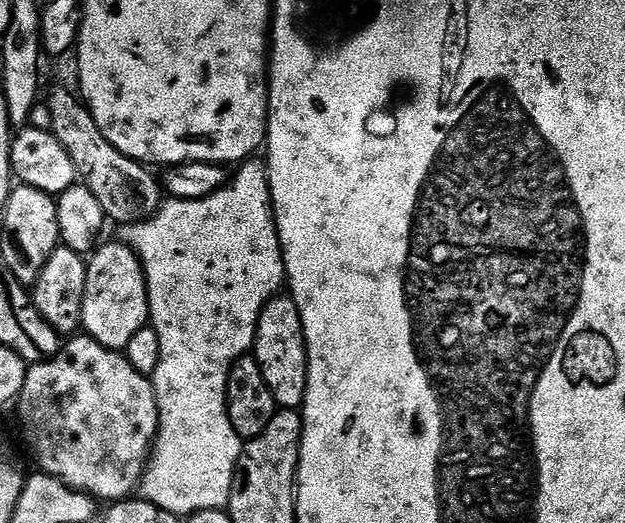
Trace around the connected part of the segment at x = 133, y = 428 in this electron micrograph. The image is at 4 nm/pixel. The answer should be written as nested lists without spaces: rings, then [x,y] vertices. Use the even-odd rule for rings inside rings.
[[[85,332],[79,333],[77,336],[71,337],[53,358],[35,362],[27,369],[22,394],[16,400],[17,406],[18,422],[22,425],[22,438],[26,441],[31,456],[38,461],[37,469],[41,473],[51,474],[54,478],[60,479],[65,486],[70,486],[74,490],[81,490],[83,494],[89,494],[95,500],[103,498],[106,504],[123,501],[131,497],[139,489],[139,479],[144,473],[144,463],[149,459],[154,438],[158,434],[158,405],[154,395],[153,381],[147,375],[136,372],[136,368],[132,368],[132,364],[126,359],[125,353],[104,348],[104,344],[100,344],[96,339],[91,338],[89,334]],[[113,470],[122,470],[122,478],[110,478],[110,473]]]

